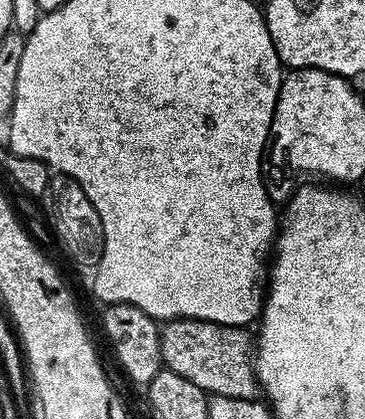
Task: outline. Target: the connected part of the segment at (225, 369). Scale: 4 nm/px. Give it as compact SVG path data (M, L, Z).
M169 320L160 329L164 368L174 374L182 374L182 378L194 382L194 386L208 393L209 397L225 395L227 398L256 400L258 381L254 367L254 336L248 331L244 326L235 328L229 324L205 320Z

